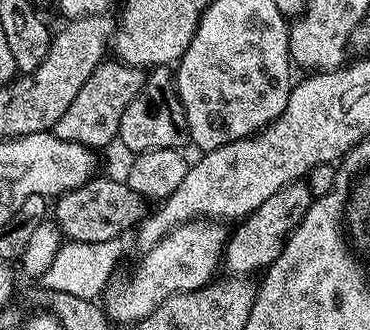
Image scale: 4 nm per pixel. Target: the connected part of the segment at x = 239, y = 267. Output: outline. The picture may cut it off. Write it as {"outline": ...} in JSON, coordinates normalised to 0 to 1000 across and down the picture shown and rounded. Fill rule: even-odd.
{"outline":[[[819,545],[789,548],[773,567],[741,579],[708,627],[697,627],[684,645],[657,661],[616,709],[616,733],[605,739],[603,812],[627,833],[692,833],[724,812],[751,785],[768,733],[800,694],[827,639],[843,621],[849,588]]]}

